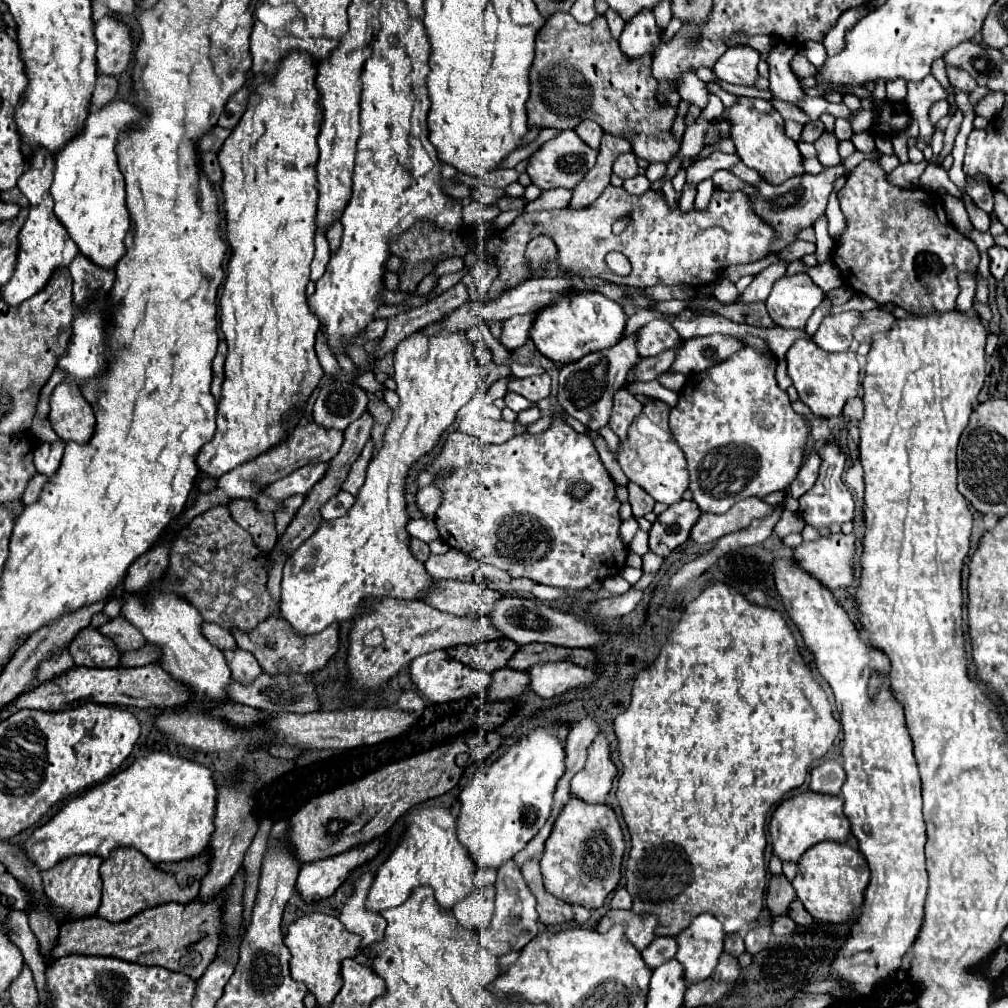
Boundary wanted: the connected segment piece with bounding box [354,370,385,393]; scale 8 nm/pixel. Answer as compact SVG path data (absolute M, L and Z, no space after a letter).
M369 370L363 374L359 374L354 382L363 388L366 392L375 393L377 391L383 391L385 387L383 384L377 382L374 373Z

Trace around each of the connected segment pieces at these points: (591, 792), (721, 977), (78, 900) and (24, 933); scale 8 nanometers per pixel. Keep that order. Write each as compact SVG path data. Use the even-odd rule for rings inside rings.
M599 733L593 745L589 745L585 767L571 779L571 795L589 803L603 803L611 791L615 775L617 767L611 761L611 743L607 741L605 733Z
M723 953L719 957L719 965L717 965L715 975L687 987L685 1007L713 1005L715 1001L719 1001L733 987L739 973L741 973L741 969L739 969L737 957L729 957L729 953Z
M81 855L81 857L69 857L67 861L61 861L49 871L43 871L43 887L45 895L53 905L53 913L59 921L63 919L81 919L87 915L95 915L101 905L101 893L103 893L103 881L99 877L99 867L103 859Z
M11 911L9 919L7 919L7 927L9 927L9 937L11 941L21 949L25 963L31 967L35 983L37 983L37 991L41 1001L47 1001L47 993L45 993L45 961L39 953L39 941L35 939L31 927L29 927L29 919L25 911Z

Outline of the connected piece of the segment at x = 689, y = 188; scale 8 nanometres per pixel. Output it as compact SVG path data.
M685 183L683 193L681 193L681 197L679 197L679 203L683 203L683 209L685 209L685 211L695 203L693 191L697 191L697 187L695 187L695 185L691 185L691 183Z

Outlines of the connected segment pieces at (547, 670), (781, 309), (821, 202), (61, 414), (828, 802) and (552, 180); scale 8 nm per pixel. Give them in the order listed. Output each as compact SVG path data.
M565 661L535 665L525 673L529 673L529 691L547 699L561 695L573 687L585 687L595 679L589 669Z
M797 273L791 277L777 279L765 305L769 317L779 327L805 329L803 325L807 323L813 309L821 301L823 301L821 287L817 287L807 273Z
M839 163L839 165L833 165L833 167L823 167L821 173L817 175L809 175L809 173L803 173L803 175L797 175L797 177L791 177L789 181L781 183L781 185L769 185L769 183L761 183L757 185L759 189L759 197L753 199L753 209L757 215L761 215L765 221L769 221L769 225L775 227L775 231L779 233L779 239L771 245L771 253L783 249L787 243L791 243L795 239L795 233L799 229L805 229L805 227L811 227L815 223L815 219L825 213L825 207L827 207L827 197L829 193L833 191L833 183L839 179L839 177L845 177L845 165Z
M59 383L51 395L49 421L59 439L87 445L95 433L95 415L81 391Z
M803 791L797 793L789 799L785 799L773 813L771 823L769 823L769 833L773 839L773 851L779 855L783 861L799 861L801 855L821 843L821 841L837 841L845 843L847 837L851 835L851 823L843 813L843 799L829 797L827 793L813 793L813 791Z
M567 129L539 147L539 151L529 161L527 173L531 181L541 189L553 189L553 187L573 189L585 177L585 173L595 165L595 157L597 157L597 151L585 145L585 141L581 141L575 131Z

